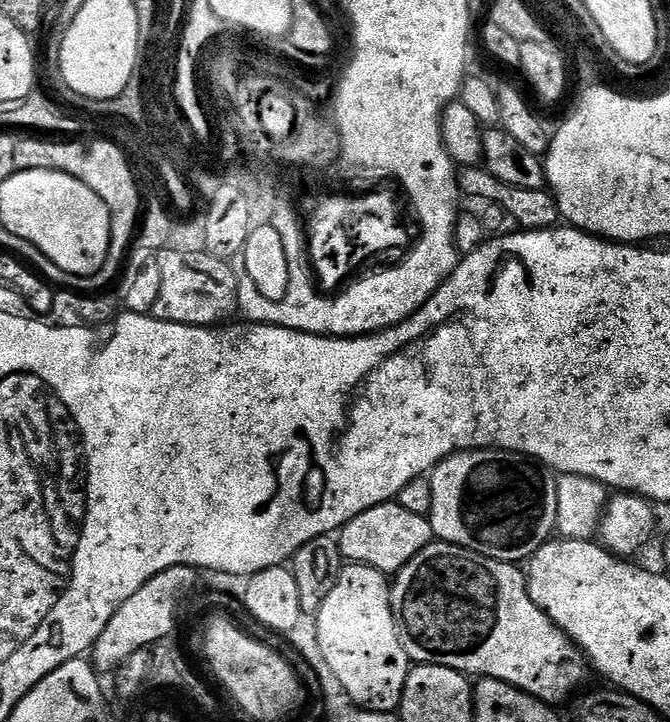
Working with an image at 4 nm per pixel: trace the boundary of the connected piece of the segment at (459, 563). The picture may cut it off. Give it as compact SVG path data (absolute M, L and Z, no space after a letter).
M443 542L427 544L401 572L395 573L394 583L391 585L392 611L396 614L397 624L400 625L400 641L404 644L406 654L413 665L437 664L438 666L453 668L472 678L501 680L510 686L529 692L537 700L556 706L559 700L566 699L571 692L576 692L583 686L584 679L587 678L588 672L590 673L590 665L584 653L577 648L573 640L545 612L538 610L538 606L534 606L534 602L528 593L528 577L521 569L519 572L516 568L519 567L515 563L507 560L492 560L488 556L480 556L477 552L472 552L469 548L463 548L457 544L445 544Z

